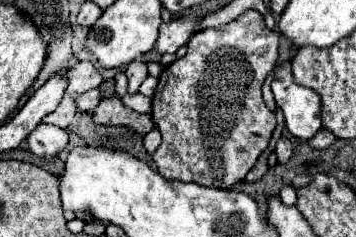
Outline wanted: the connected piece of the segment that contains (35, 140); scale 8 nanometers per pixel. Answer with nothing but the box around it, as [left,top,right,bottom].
[27,124,69,156]

